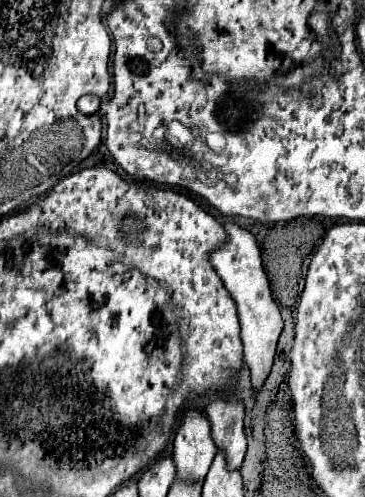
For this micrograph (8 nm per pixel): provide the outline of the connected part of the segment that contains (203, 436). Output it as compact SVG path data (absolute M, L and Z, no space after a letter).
M187 407L181 415L181 423L173 439L173 461L177 465L177 477L205 479L215 451L217 447L211 437L209 419L197 407Z

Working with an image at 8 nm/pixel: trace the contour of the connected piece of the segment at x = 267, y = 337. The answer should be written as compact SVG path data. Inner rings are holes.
M223 223L223 229L225 229L227 237L215 251L209 253L209 259L211 259L209 263L213 265L213 269L217 271L225 289L229 291L229 295L233 297L233 301L237 305L239 323L241 323L243 357L251 369L251 383L255 389L259 389L273 365L277 339L283 331L283 319L281 319L277 303L271 297L269 281L263 271L261 253L259 253L255 237L247 229L235 225L235 223Z

